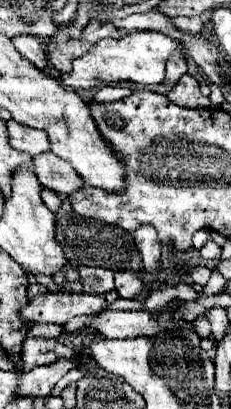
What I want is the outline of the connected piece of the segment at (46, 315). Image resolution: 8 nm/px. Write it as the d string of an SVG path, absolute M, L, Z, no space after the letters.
M115 290L105 294L75 294L75 292L57 292L57 294L39 294L35 296L25 310L19 315L22 318L31 318L33 322L53 322L53 324L65 324L75 316L89 316L97 314L109 304L113 304L119 298Z

